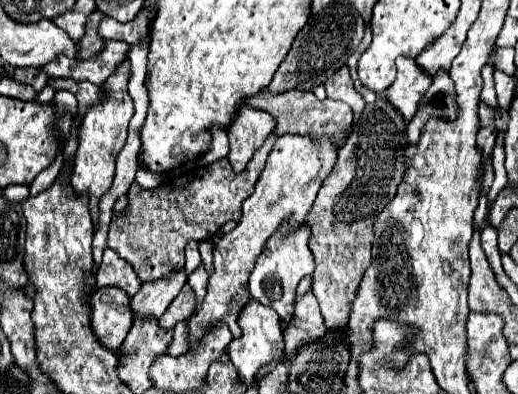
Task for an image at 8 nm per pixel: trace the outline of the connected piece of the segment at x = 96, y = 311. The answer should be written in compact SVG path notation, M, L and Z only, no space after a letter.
M117 287L97 289L91 295L91 329L101 345L115 351L127 337L133 315L129 311L129 297Z

